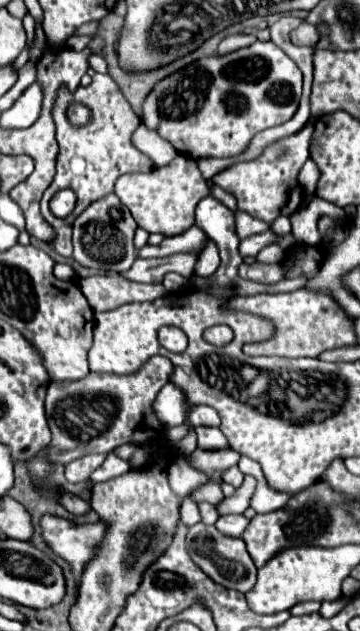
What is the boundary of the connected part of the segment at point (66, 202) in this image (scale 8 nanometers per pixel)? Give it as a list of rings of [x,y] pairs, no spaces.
[[[60,190],[52,196],[50,200],[50,210],[54,212],[54,216],[68,216],[74,210],[76,204],[76,196],[70,190]]]

